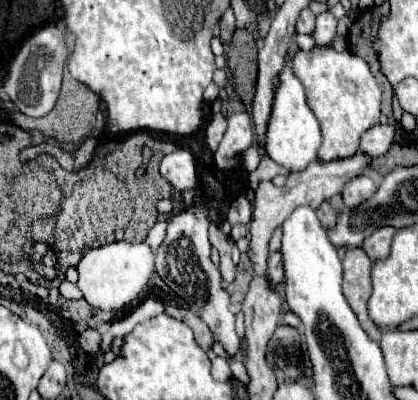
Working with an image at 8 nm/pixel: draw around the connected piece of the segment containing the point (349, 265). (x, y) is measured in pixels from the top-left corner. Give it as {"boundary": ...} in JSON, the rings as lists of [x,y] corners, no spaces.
{"boundary":[[[349,249],[343,259],[343,295],[347,303],[351,305],[353,313],[361,321],[361,327],[373,341],[381,339],[381,329],[375,325],[375,321],[367,313],[367,301],[371,297],[373,285],[371,285],[371,269],[373,263],[363,253],[363,249]]]}

